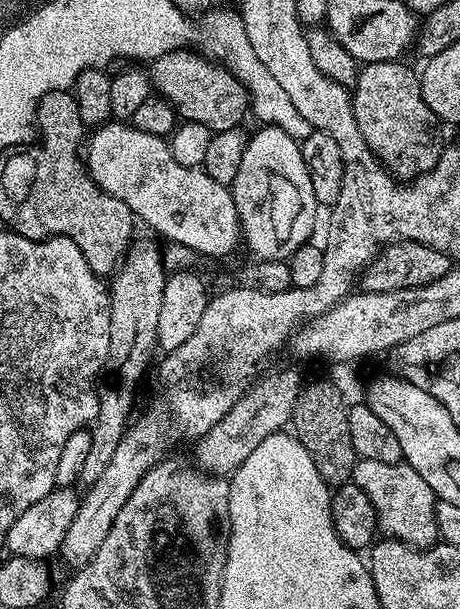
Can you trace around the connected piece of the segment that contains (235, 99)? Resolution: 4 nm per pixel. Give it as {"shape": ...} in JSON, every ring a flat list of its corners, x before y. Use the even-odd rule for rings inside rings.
{"shape":[[193,49,173,51,169,55,154,59,151,67,153,67,151,83,156,94,168,101,177,110,178,116,184,122,207,125,207,129,214,133,242,126,241,118,247,115,247,108,249,107,249,92,226,67,206,59,204,55]]}

